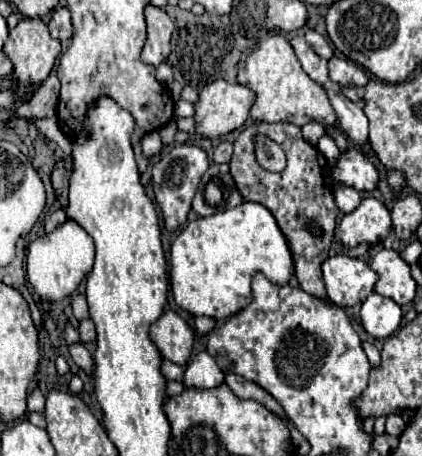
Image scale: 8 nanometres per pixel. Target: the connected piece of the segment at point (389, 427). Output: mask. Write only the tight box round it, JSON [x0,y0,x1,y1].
[385,415,405,435]

